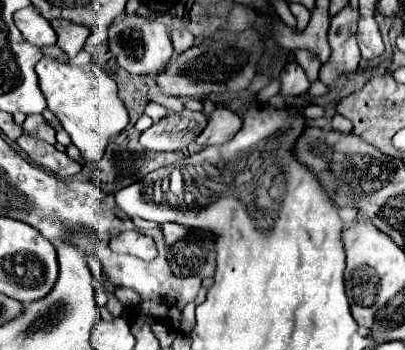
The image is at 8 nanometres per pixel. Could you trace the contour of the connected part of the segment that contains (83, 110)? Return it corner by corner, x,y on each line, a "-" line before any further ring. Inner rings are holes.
42,57
36,63
40,89
48,101
48,109
60,119
72,143
88,161
100,161
108,139
128,125
128,111
116,95
116,81
98,65
90,63
88,69
76,67
68,61

